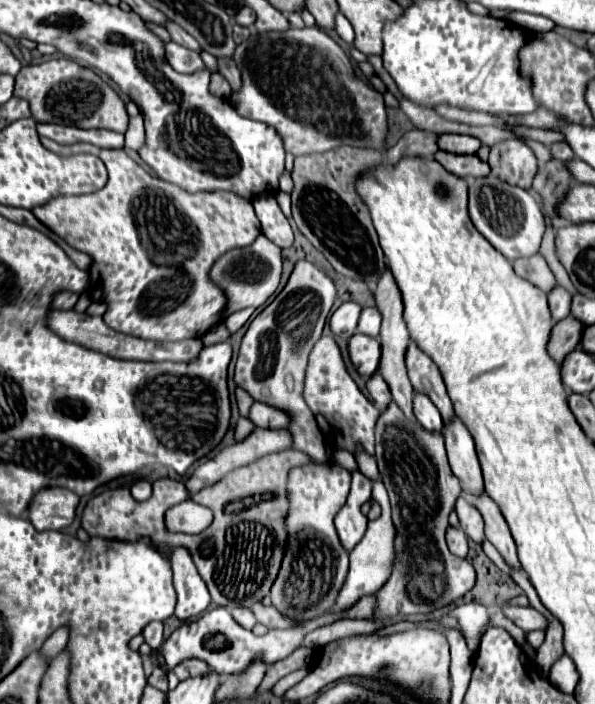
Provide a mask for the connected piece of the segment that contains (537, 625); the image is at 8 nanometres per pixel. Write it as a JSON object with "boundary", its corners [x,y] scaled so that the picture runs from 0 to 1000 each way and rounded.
{"boundary":[[[847,859],[844,868],[847,868],[850,876],[857,876],[884,899],[901,896],[901,893],[904,896],[921,893],[921,879],[911,871],[904,871],[901,865],[894,865],[894,862],[854,862],[854,859]]]}

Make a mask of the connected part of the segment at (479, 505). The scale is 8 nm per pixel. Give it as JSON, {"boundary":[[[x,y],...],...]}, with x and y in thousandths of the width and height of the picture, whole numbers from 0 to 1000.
{"boundary":[[[817,703],[817,706],[783,706],[813,734],[813,760],[817,766],[837,780],[837,786],[847,791],[850,803],[864,805],[864,808],[874,808],[874,797],[871,797],[871,788],[867,788],[867,771],[857,760],[857,751],[840,729],[840,723],[834,720],[834,714]]]}

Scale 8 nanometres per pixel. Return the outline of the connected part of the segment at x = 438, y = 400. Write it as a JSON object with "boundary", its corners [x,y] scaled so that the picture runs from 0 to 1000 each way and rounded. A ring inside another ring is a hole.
{"boundary":[[[696,484],[686,487],[686,501],[679,504],[679,510],[682,510],[682,524],[686,524],[686,538],[696,555],[719,561],[723,570],[736,578],[746,598],[756,598],[763,581],[760,581],[760,570],[750,558],[750,550],[733,516]]]}

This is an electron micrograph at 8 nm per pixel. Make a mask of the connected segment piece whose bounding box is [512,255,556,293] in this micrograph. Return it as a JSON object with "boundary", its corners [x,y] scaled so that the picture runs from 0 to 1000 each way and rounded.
{"boundary":[[[894,362],[894,365],[881,365],[881,368],[867,368],[861,379],[871,388],[871,393],[891,399],[894,405],[908,408],[918,416],[934,405],[934,396],[931,396],[928,385],[921,382],[918,371],[911,368],[911,362]]]}

